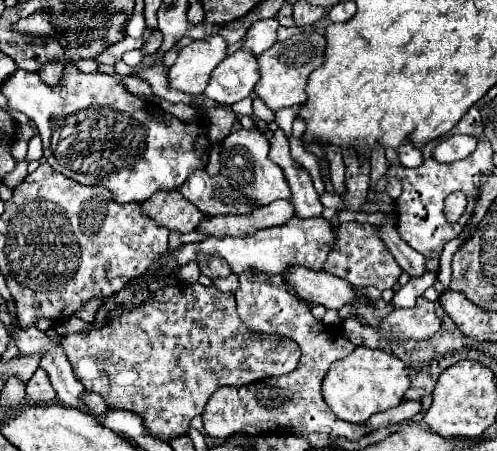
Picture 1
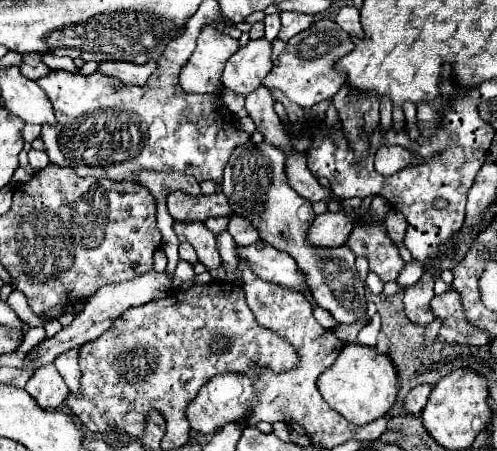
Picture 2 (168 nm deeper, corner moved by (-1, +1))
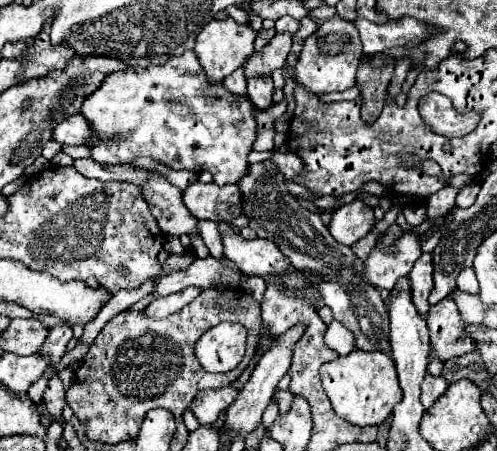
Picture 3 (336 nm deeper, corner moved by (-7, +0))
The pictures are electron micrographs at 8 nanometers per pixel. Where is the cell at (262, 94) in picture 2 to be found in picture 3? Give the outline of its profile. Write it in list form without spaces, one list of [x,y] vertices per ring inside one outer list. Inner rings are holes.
[[[271,76],[249,78],[247,88],[249,88],[249,94],[247,94],[249,100],[259,110],[269,110],[273,106],[273,82],[271,82]]]

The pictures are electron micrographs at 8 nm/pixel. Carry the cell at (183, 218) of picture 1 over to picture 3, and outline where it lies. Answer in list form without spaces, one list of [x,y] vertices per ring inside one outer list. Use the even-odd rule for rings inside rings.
[[[193,182],[183,192],[183,202],[199,220],[229,222],[241,214],[241,196],[235,184],[217,186]]]

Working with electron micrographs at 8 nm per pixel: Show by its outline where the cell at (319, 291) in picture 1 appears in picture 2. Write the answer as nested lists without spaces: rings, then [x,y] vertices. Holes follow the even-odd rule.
[[[257,241],[257,243],[247,245],[247,247],[237,245],[235,253],[263,281],[291,287],[291,289],[297,289],[303,293],[307,291],[303,285],[305,279],[301,277],[301,273],[297,273],[297,265],[293,261],[293,257],[289,257],[289,253],[279,251],[279,249],[275,249],[263,241]]]

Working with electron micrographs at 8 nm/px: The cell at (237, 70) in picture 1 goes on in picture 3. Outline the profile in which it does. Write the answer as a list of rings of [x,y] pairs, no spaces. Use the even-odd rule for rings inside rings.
[[[275,34],[275,38],[271,42],[267,42],[263,46],[263,50],[253,52],[245,64],[245,78],[253,78],[253,76],[269,76],[273,70],[285,66],[287,54],[291,50],[291,34]]]

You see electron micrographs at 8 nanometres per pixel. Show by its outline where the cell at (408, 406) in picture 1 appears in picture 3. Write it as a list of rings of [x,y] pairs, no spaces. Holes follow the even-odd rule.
[[[427,374],[423,384],[421,384],[421,404],[423,408],[431,408],[433,402],[447,390],[447,380],[441,376],[431,376]]]

